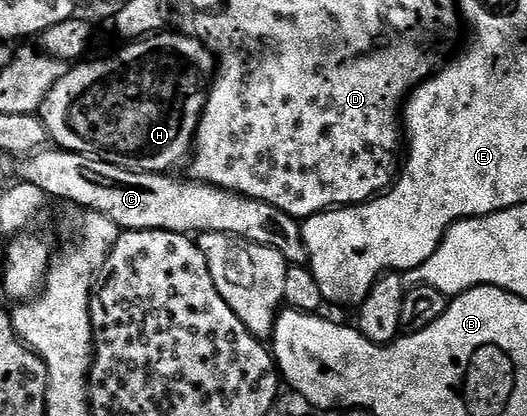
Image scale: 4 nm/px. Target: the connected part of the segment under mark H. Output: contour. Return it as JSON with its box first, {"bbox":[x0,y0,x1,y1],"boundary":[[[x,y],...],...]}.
{"bbox":[38,30,218,173],"boundary":[[[165,30],[154,36],[146,36],[142,40],[134,40],[125,43],[124,48],[117,50],[113,56],[108,56],[105,60],[88,60],[76,62],[69,67],[66,74],[62,74],[62,78],[58,78],[58,82],[54,82],[54,86],[50,90],[50,94],[46,94],[46,98],[42,102],[38,113],[40,121],[46,126],[51,143],[55,147],[66,152],[77,152],[83,156],[92,156],[95,160],[105,160],[119,168],[125,168],[131,172],[159,172],[167,173],[168,168],[172,168],[175,164],[180,164],[189,159],[190,153],[194,148],[194,137],[196,131],[200,128],[200,119],[204,113],[204,107],[208,101],[208,90],[212,87],[212,82],[218,67],[218,61],[214,55],[213,49],[209,48],[205,41],[197,38],[195,35],[175,36],[171,30]]]}

